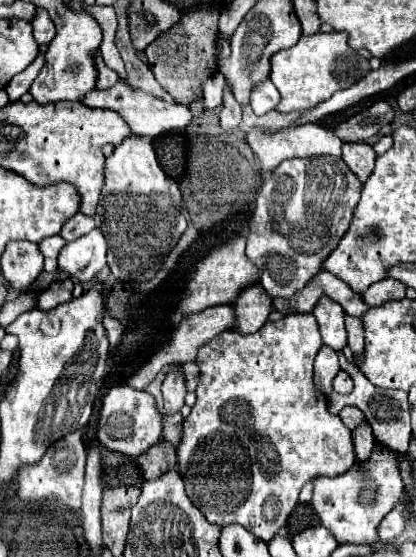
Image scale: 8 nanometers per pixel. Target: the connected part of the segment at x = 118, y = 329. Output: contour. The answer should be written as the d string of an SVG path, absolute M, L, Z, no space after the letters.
M104 316L102 320L104 328L106 328L106 336L110 340L110 346L116 346L120 340L122 340L122 334L124 334L124 324L112 316Z

